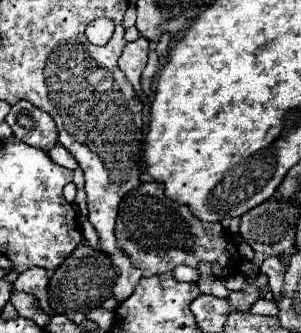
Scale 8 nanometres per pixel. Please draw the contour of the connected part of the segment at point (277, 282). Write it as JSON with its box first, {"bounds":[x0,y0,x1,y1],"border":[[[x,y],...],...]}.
{"bounds":[261,257,285,301],"border":[[[269,257],[263,265],[261,271],[269,277],[269,291],[273,293],[273,299],[279,301],[283,293],[283,275],[285,275],[285,265],[279,257]]]}

